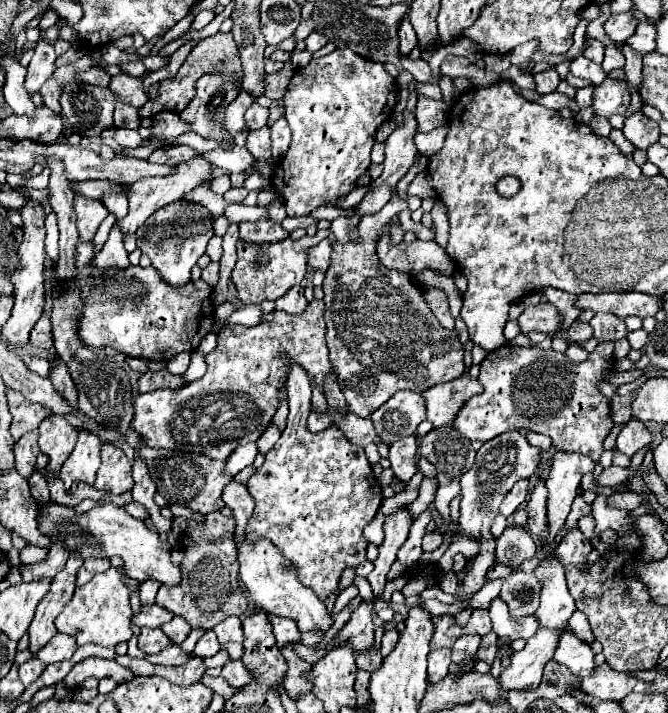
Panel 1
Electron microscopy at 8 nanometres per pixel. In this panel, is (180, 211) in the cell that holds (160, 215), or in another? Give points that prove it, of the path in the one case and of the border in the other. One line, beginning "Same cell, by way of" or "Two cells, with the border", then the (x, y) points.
Same cell, by way of (170, 213)

